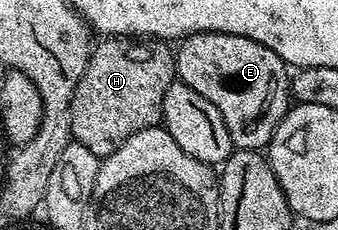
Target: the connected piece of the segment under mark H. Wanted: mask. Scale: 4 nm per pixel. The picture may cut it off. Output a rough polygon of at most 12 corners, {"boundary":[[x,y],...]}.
{"boundary":[[109,36],[71,103],[71,138],[100,158],[158,125],[170,43]]}

